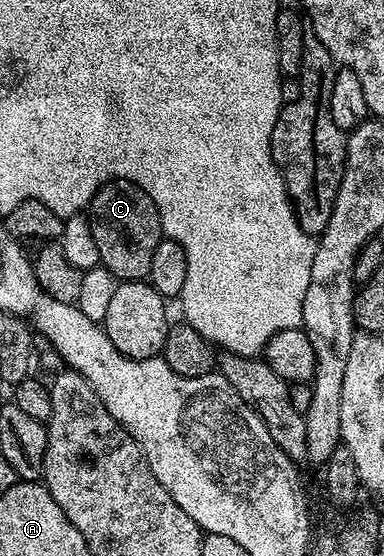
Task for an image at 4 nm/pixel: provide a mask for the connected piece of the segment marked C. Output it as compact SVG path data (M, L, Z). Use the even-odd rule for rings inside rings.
M118 179L112 183L105 183L99 188L87 211L91 216L88 222L91 233L94 234L100 266L106 267L114 275L114 280L117 281L144 280L151 269L151 257L155 257L155 249L163 238L161 218L148 193L139 189L134 183L128 183L125 179Z

